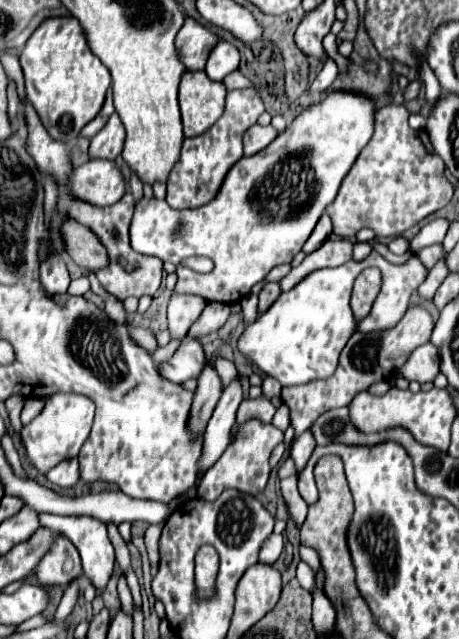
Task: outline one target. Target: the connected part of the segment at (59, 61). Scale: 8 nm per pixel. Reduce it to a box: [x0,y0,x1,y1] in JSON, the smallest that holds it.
[20,18,110,142]

